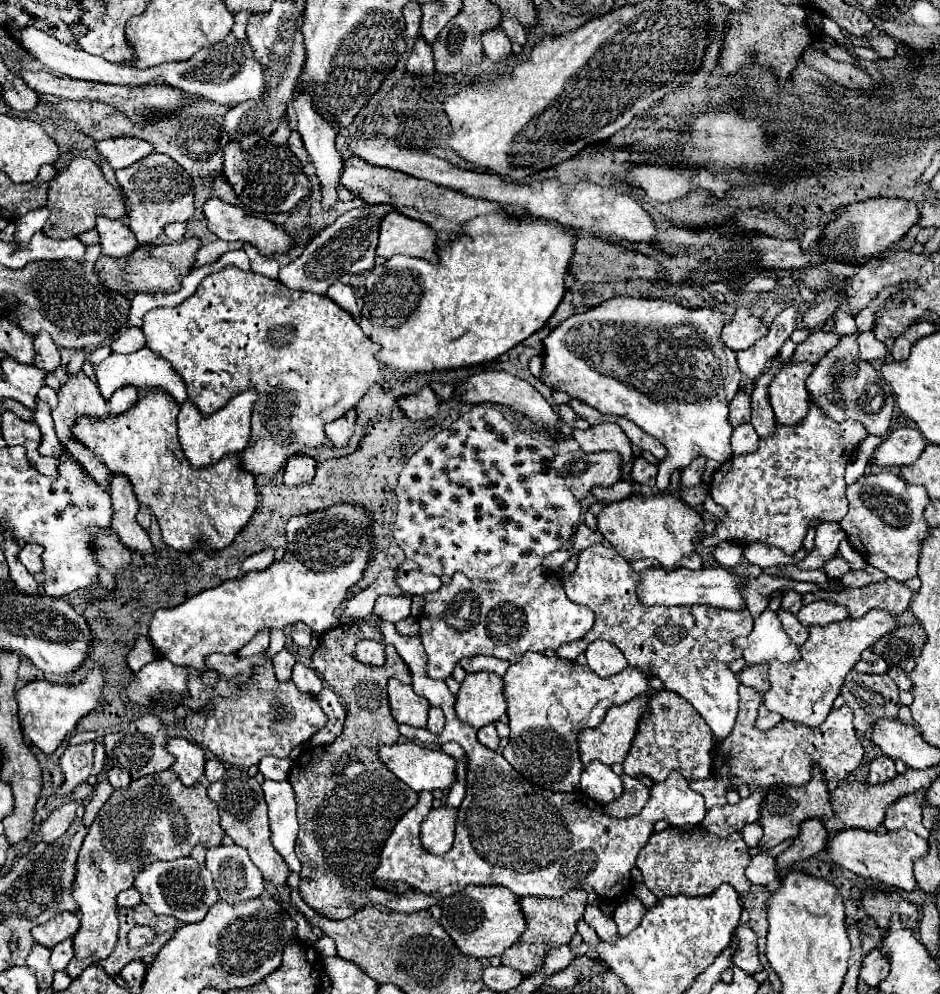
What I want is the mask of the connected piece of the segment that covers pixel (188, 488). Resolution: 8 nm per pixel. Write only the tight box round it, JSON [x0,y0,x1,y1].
[71,390,257,552]

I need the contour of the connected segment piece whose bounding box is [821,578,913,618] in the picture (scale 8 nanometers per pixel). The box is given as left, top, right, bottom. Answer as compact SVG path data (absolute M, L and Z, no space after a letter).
M885 580L879 584L869 584L863 588L845 588L843 592L823 592L821 598L841 602L847 606L851 618L861 618L873 608L881 608L893 614L901 614L909 608L913 592L905 588L901 582Z

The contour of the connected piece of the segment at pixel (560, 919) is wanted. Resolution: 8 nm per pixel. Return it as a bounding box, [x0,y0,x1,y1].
[503,890,587,976]

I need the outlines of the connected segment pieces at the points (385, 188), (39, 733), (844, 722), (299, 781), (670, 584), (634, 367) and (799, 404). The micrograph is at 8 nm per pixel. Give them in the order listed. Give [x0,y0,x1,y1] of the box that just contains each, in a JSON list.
[[341,156,503,234],[17,666,105,754],[689,684,865,810],[289,620,439,920],[637,568,745,610],[541,298,741,492],[769,362,813,424]]

